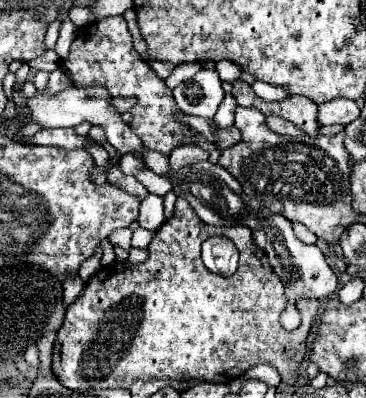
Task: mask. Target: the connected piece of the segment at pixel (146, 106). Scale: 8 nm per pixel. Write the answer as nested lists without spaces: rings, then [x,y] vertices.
[[[108,16],[92,22],[76,32],[68,60],[62,64],[76,86],[102,84],[108,88],[110,96],[134,96],[136,106],[132,112],[132,130],[140,136],[148,150],[158,150],[170,154],[172,148],[182,144],[194,144],[186,134],[190,126],[180,124],[172,114],[176,112],[176,102],[172,92],[156,76],[156,72],[146,64],[132,46],[132,36],[128,32],[126,20],[122,16]]]

